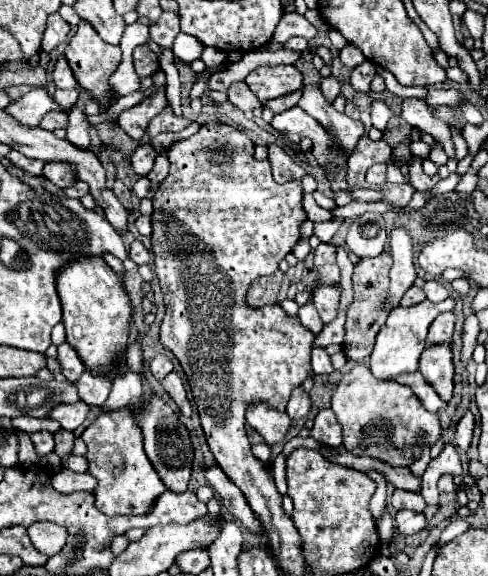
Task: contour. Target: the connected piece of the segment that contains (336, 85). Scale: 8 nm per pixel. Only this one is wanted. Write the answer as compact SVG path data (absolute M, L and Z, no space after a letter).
M328 75L320 81L320 87L322 87L322 93L326 93L326 99L330 99L330 103L336 99L336 95L340 93L340 81L338 77L334 75Z

